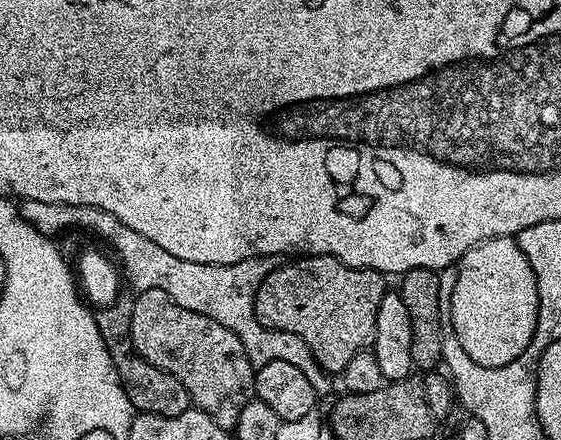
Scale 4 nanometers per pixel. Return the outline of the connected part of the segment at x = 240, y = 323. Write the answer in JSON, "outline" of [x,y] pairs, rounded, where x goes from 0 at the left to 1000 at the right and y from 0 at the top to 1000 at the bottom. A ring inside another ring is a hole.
{"outline":[[[41,452],[32,468],[36,489],[68,527],[87,536],[102,536],[112,523],[159,523],[173,532],[189,557],[200,559],[210,589],[212,611],[219,630],[237,650],[237,661],[287,659],[310,682],[310,691],[324,691],[324,700],[339,700],[339,709],[360,709],[360,718],[374,718],[374,727],[389,727],[396,745],[410,745],[424,773],[439,791],[442,814],[451,834],[462,836],[481,827],[481,818],[510,818],[510,827],[524,827],[524,836],[538,836],[545,845],[545,864],[560,873],[565,900],[578,900],[592,886],[594,861],[560,818],[553,791],[531,764],[508,750],[483,750],[460,727],[456,716],[456,666],[481,618],[488,618],[503,600],[488,577],[440,586],[424,600],[383,605],[381,600],[339,600],[339,591],[317,591],[317,582],[303,582],[296,564],[282,564],[275,545],[260,545],[253,527],[239,527],[239,518],[225,518],[210,491],[196,482],[182,482],[166,468],[127,468],[102,459]]]}

